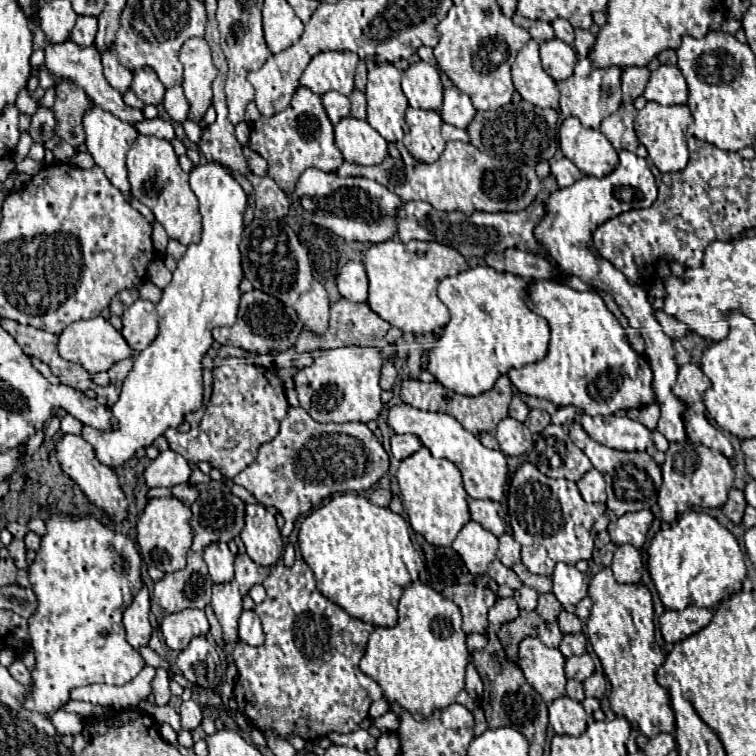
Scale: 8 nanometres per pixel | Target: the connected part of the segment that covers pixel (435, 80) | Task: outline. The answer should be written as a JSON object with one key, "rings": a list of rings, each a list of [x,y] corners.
{"rings":[[[422,60],[410,64],[402,74],[402,92],[412,108],[438,110],[442,102],[442,82],[438,70]]]}

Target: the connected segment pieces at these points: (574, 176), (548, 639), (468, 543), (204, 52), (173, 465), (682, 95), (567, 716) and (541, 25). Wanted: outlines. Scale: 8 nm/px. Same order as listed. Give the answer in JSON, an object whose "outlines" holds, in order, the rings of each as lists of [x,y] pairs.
{"outlines":[[[[558,158],[558,160],[550,160],[550,166],[552,166],[552,174],[556,176],[558,180],[558,186],[560,188],[566,188],[566,186],[572,186],[576,180],[582,178],[582,172],[574,166],[572,160],[568,158]]],[[[542,623],[538,626],[538,638],[549,648],[558,648],[563,638],[558,623]]],[[[468,522],[452,542],[452,548],[460,554],[470,574],[484,574],[488,564],[496,558],[498,538],[484,530],[478,522]]],[[[204,36],[188,38],[178,50],[178,60],[184,64],[184,96],[190,104],[188,118],[200,128],[206,128],[202,122],[208,106],[212,104],[212,82],[218,74],[218,68],[212,62],[210,46]]],[[[172,450],[160,452],[160,456],[152,460],[150,466],[144,470],[144,480],[148,486],[172,488],[176,484],[188,482],[188,476],[190,476],[188,462]]],[[[662,64],[658,70],[650,74],[650,80],[644,90],[644,98],[658,102],[662,106],[670,104],[686,104],[688,100],[688,88],[684,82],[684,76],[676,66]]],[[[568,696],[556,698],[552,704],[548,704],[550,712],[550,724],[556,730],[556,734],[582,734],[586,726],[586,712],[578,700],[572,700]]],[[[514,14],[512,20],[514,20],[518,26],[526,28],[526,30],[530,32],[530,36],[532,36],[536,42],[544,42],[544,40],[554,38],[554,30],[552,30],[550,22],[544,22],[544,20],[530,20],[530,18],[524,18],[524,16],[520,16],[520,14]]]]}

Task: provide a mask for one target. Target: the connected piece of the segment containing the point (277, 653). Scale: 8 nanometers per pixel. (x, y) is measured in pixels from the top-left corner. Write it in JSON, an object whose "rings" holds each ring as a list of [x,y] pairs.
{"rings":[[[296,558],[294,566],[278,562],[264,588],[266,600],[254,612],[262,620],[266,642],[258,648],[238,642],[232,654],[238,668],[234,698],[240,710],[258,730],[274,730],[282,738],[296,734],[316,740],[328,732],[358,730],[360,722],[368,718],[370,704],[384,698],[382,688],[358,668],[374,626],[352,618],[324,598],[302,558]]]}

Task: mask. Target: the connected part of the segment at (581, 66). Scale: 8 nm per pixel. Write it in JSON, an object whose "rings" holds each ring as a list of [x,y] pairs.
{"rings":[[[582,58],[576,62],[574,74],[562,82],[558,82],[560,88],[560,110],[564,116],[576,116],[586,128],[600,128],[602,118],[616,112],[620,108],[620,74],[622,70],[618,66],[610,68],[592,68],[588,58]]]}

